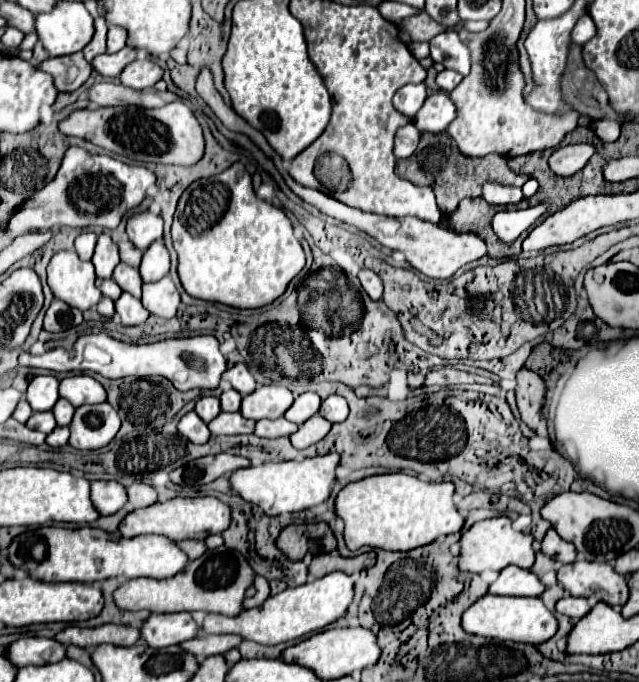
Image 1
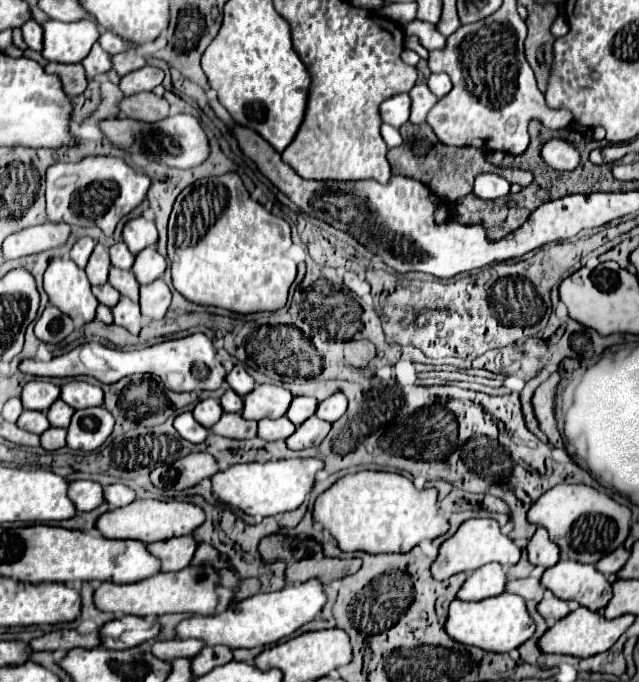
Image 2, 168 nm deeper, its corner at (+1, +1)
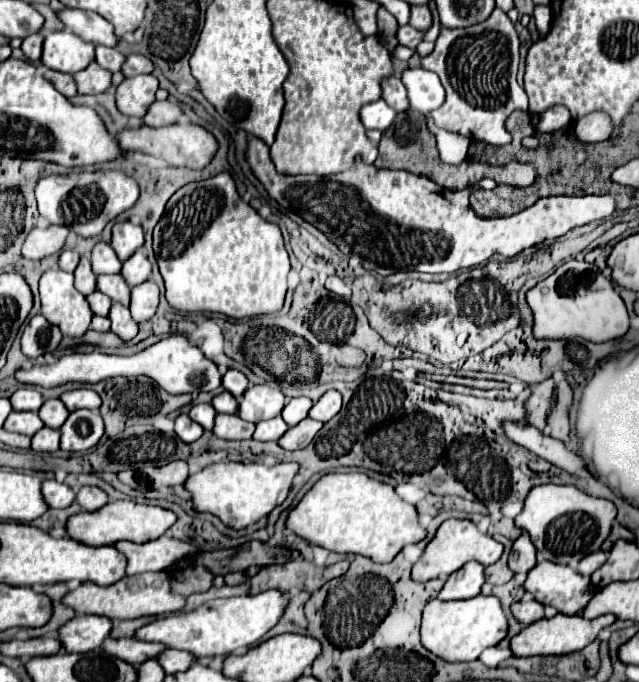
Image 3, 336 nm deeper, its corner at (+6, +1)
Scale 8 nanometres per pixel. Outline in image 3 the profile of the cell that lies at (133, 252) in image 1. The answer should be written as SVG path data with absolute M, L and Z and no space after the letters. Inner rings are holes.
M98 242L92 248L92 270L100 276L100 274L118 274L122 268L122 262L118 260L118 256L114 254L114 250L110 248L110 244L106 242Z

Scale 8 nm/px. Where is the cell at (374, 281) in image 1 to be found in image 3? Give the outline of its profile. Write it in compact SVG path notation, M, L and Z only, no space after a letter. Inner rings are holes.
M330 276L330 278L326 278L326 284L324 284L324 286L326 286L328 292L332 292L332 294L344 298L344 300L350 298L350 286L348 286L342 278L338 278L338 276Z

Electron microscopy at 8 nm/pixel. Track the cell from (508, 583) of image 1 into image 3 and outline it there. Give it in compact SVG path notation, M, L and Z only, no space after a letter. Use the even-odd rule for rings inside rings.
M478 562L464 564L458 572L450 574L444 588L440 590L440 600L466 600L480 594L484 584L484 566Z

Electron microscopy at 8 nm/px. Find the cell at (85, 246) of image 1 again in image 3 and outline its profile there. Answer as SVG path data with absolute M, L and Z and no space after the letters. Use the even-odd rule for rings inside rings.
M64 250L64 252L60 254L58 266L60 266L62 270L66 270L66 272L74 272L76 266L78 266L78 260L80 260L80 256L78 256L76 252L72 252L72 250Z

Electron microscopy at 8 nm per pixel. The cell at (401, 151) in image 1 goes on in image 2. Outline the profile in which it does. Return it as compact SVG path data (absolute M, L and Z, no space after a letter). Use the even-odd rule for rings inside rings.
M383 124L383 126L381 126L381 136L383 136L383 140L387 142L389 148L397 148L399 144L403 144L401 132L395 130L395 128L391 128L389 124Z

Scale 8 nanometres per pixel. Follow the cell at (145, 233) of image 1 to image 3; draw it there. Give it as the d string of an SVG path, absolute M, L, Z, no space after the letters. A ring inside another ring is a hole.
M118 222L112 226L112 242L110 246L114 248L118 260L130 258L140 246L144 244L144 232L142 226L132 224L132 222Z

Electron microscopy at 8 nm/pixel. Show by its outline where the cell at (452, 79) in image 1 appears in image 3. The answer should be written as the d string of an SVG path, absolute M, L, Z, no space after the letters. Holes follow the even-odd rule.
M406 68L402 72L402 84L406 84L410 108L422 112L428 116L432 108L438 108L444 104L444 88L440 84L440 78L434 76L434 72L424 68Z

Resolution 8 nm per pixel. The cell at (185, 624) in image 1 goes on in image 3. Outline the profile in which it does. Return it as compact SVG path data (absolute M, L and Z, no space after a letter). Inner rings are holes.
M74 616L64 626L58 628L58 640L66 652L90 652L100 648L102 640L108 638L112 630L112 620L104 616Z

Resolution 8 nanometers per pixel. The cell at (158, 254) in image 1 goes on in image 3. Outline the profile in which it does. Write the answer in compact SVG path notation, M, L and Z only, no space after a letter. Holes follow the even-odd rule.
M138 250L136 254L132 254L124 266L122 266L122 276L126 280L126 284L130 284L130 288L146 282L150 278L150 272L152 272L152 266L148 262L148 258L142 254L142 250Z

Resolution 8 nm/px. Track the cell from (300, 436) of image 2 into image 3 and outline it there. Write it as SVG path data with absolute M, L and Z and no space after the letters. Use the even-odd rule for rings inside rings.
M304 418L300 424L296 424L296 426L292 426L292 428L286 430L286 434L282 436L282 440L278 440L278 444L284 450L306 448L320 428L322 428L322 422L316 422L312 418Z

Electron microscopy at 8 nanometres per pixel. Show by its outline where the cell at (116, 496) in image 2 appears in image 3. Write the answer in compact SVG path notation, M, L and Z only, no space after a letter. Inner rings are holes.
M84 486L76 492L76 502L82 506L82 510L86 512L94 512L98 508L102 508L108 502L108 496L94 486Z

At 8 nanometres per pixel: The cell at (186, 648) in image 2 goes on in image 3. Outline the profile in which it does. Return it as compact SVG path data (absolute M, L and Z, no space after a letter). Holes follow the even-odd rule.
M106 638L100 646L106 654L112 654L112 656L118 656L120 660L126 660L128 664L142 664L144 660L150 660L150 658L156 658L160 650L164 650L166 646L164 644L154 644L154 642L140 642L140 640L134 640L134 638Z

